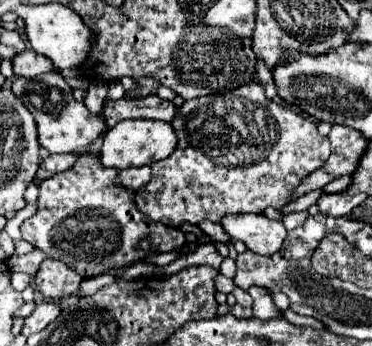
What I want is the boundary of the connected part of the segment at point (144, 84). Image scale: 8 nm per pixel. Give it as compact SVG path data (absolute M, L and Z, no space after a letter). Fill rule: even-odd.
M143 77L137 81L139 83L139 89L133 91L133 93L127 93L129 97L145 97L145 95L153 95L155 89L161 85L157 79L151 79L151 77Z

